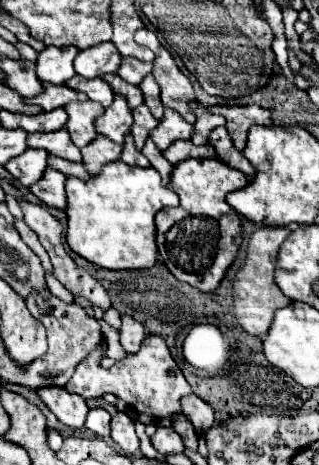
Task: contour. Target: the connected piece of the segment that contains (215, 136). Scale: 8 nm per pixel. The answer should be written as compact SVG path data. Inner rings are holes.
M218 126L210 132L208 136L208 144L216 150L216 158L222 160L224 164L228 164L234 170L240 170L242 174L246 174L248 178L254 176L254 168L250 168L250 162L234 148L228 132L224 126Z

